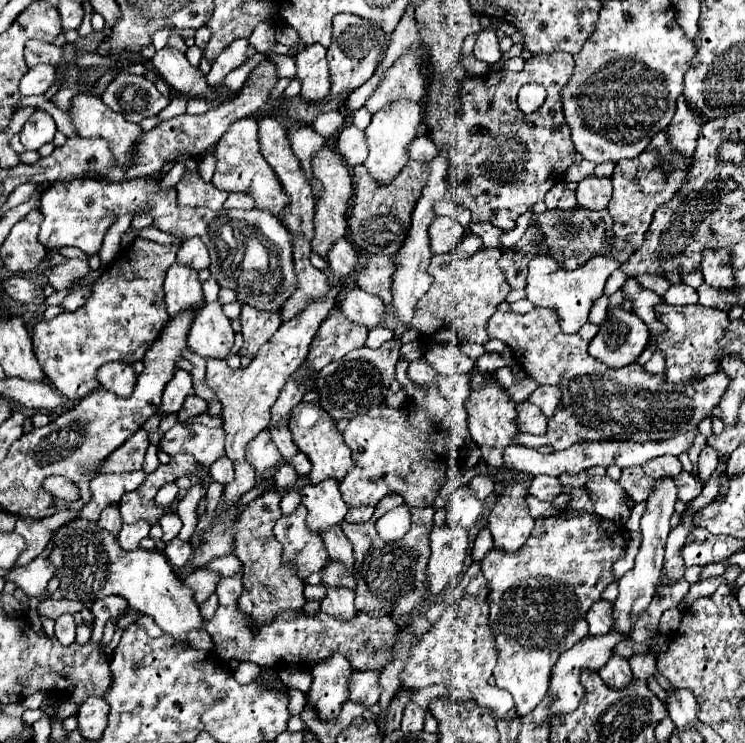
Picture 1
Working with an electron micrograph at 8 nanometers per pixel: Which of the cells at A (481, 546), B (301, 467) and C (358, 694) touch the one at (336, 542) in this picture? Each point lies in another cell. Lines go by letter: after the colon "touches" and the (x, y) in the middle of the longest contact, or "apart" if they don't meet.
A: apart
B: apart
C: apart

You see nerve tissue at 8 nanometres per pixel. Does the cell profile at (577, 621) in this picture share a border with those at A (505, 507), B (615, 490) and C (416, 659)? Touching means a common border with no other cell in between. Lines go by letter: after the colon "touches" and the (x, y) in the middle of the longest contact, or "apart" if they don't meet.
A: touches (520, 547)
B: touches (608, 518)
C: touches (489, 618)

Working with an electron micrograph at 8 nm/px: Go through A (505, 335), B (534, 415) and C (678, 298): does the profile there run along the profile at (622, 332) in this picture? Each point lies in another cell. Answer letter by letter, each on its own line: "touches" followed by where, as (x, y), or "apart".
A: touches (602, 361)
B: apart
C: apart

